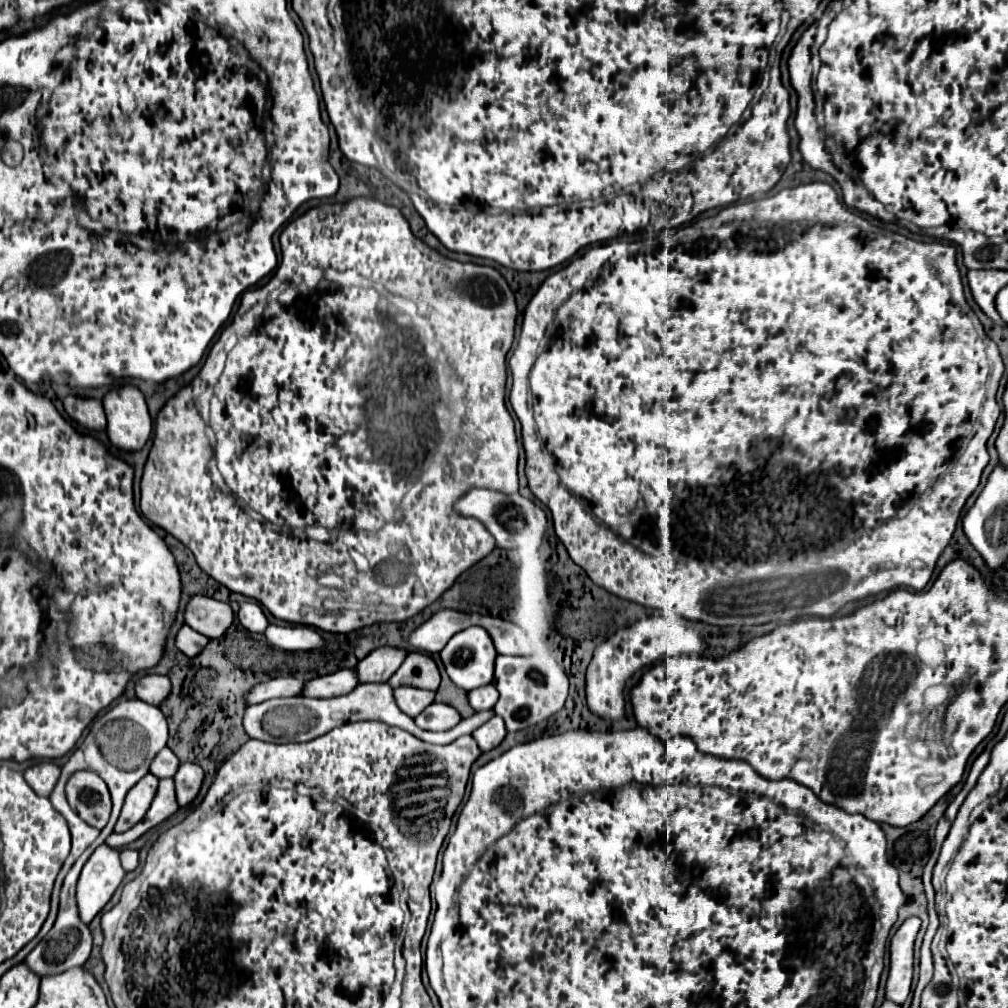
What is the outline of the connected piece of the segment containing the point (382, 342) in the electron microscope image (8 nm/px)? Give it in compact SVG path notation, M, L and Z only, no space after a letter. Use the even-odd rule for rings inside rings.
M357 196L357 198L351 198L349 202L343 202L343 204L323 204L323 206L315 206L315 208L311 208L311 210L307 210L303 216L299 216L297 220L293 220L291 224L287 224L287 228L285 228L285 230L281 232L281 236L279 236L279 242L281 245L282 258L278 268L275 271L277 273L273 274L272 278L266 285L260 288L249 289L243 293L238 311L234 315L232 322L223 329L219 339L208 352L208 357L206 357L205 364L201 368L197 378L195 378L195 380L193 380L189 386L181 388L181 390L179 390L179 392L177 392L173 398L169 398L169 400L167 400L167 404L165 404L165 406L159 410L157 420L155 420L155 426L153 426L153 430L155 430L153 446L151 446L149 458L147 458L147 462L145 462L143 480L141 480L141 514L143 514L143 516L149 520L149 522L153 522L155 526L159 526L159 528L163 528L165 532L169 532L171 536L175 536L179 542L183 542L183 544L185 544L185 546L187 546L187 548L193 552L193 556L195 556L195 560L197 560L199 568L201 568L205 574L209 574L213 580L217 580L219 584L223 584L223 586L225 586L225 588L229 588L231 592L237 592L237 594L243 594L243 596L247 596L247 598L257 600L261 606L265 606L265 608L267 608L267 610L269 610L269 612L271 612L275 618L279 618L279 620L285 620L285 622L291 622L291 624L307 624L307 626L315 626L315 628L319 628L319 630L325 630L325 632L337 632L337 634L349 634L349 632L353 632L353 630L359 630L359 628L365 628L365 626L371 626L371 624L379 624L379 622L405 622L405 620L413 618L415 614L419 614L419 612L421 612L423 608L427 608L429 604L433 604L433 602L435 602L435 600L437 600L437 598L439 598L439 596L441 596L445 590L449 590L449 588L455 584L455 580L457 580L457 578L459 578L463 572L467 572L467 570L469 570L473 564L477 564L481 558L485 558L485 556L487 556L487 554L489 554L489 552L495 548L493 536L489 534L489 530L485 530L485 526L483 526L481 522L477 522L475 518L465 518L465 516L461 516L461 514L457 514L457 512L453 510L455 500L457 500L461 494L469 492L469 488L487 488L487 490L497 490L497 492L505 492L505 494L515 494L515 492L519 490L517 468L520 445L515 433L513 418L511 418L511 414L507 412L507 408L505 408L505 380L507 380L505 356L507 356L507 352L509 352L509 348L511 348L511 344L513 344L513 332L515 332L515 320L517 320L517 304L515 304L515 294L511 292L509 284L505 282L505 278L503 278L503 276L501 276L501 274L499 274L495 268L491 268L491 266L479 266L479 264L461 264L461 262L457 262L457 260L447 260L447 258L445 258L445 256L441 256L437 250L429 248L425 242L421 242L421 240L419 240L419 238L417 238L417 236L411 232L409 222L405 220L405 216L403 216L403 214L401 214L401 212L399 212L395 206L387 206L387 204L379 202L379 200L377 200L377 198L373 198L373 196ZM375 344L377 344L377 348L375 350L370 350L369 345ZM209 385L215 385L215 396L211 398L211 412L209 412L209 426L211 426L211 430L215 432L215 448L211 448L211 444L207 442L207 438L205 438L205 422L201 420L201 416L199 416L199 412L197 412L197 408L195 408L195 398L197 398L197 396L201 396L201 394L208 389ZM211 456L215 456L215 460L217 460L217 468L219 468L221 476L225 478L227 486L231 488L231 496L233 496L235 500L237 500L237 498L241 498L243 502L247 502L247 506L249 506L249 508L253 508L255 512L259 512L259 514L263 516L264 521L269 521L279 526L278 530L269 530L269 526L267 526L267 524L257 522L257 520L251 520L251 516L247 516L247 514L245 514L245 512L243 512L239 506L233 506L233 498L229 498L229 494L221 494L221 492L219 492L219 490L213 486L213 482L211 482L211 478L209 478L209 474L207 474L207 462L211 460ZM399 504L401 504L401 512L397 514L397 518L393 518L393 516L395 516L395 510L399 508ZM305 524L321 524L321 526L323 526L323 528L327 528L329 532L335 532L335 530L339 528L337 530L337 534L340 535L344 530L345 537L343 537L341 541L332 540L330 547L327 547L327 543L318 542L312 542L311 547L309 544L307 544L307 542L301 542L301 540L297 540L297 538L287 536L288 527L303 528ZM347 562L349 562L349 568L347 568L347 570L357 570L357 572L359 572L359 580L369 580L371 592L377 592L377 594L367 594L367 598L365 598L367 604L357 602L357 600L351 600L351 598L345 594L347 582L345 582L345 578L341 576L341 570L345 568L345 564L347 564ZM315 598L319 598L319 600L321 600L323 610L317 610L317 606L313 606L313 604L315 604Z

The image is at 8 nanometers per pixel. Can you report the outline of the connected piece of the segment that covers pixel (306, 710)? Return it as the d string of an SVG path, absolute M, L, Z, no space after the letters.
M379 682L379 684L359 684L351 694L345 694L339 698L329 698L329 700L315 700L315 698L305 698L305 696L267 700L267 702L261 702L261 704L247 708L243 726L251 738L275 742L275 744L285 744L285 742L309 742L309 740L319 738L319 736L327 734L329 730L333 730L341 724L347 724L347 722L379 720L379 722L385 722L389 726L397 726L397 728L403 728L407 732L413 732L419 740L425 740L429 744L451 744L453 740L457 740L463 734L473 734L473 730L483 726L493 716L495 716L493 710L477 712L471 718L461 720L461 724L457 724L451 730L425 732L415 724L413 718L409 718L407 714L403 714L399 710L399 706L395 704L395 698L393 698L393 688L387 682Z

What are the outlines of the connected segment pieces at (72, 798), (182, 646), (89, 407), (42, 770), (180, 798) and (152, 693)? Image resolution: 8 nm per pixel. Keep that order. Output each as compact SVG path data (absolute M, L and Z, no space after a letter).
M75 772L67 782L69 806L97 830L103 830L111 814L107 784L95 772Z
M183 626L183 628L179 630L179 636L177 636L177 648L179 648L185 656L195 658L195 654L199 654L207 644L209 644L209 638L197 634L193 628Z
M69 394L63 400L63 408L75 422L85 426L87 430L105 430L107 426L103 406L95 398L79 398L75 394Z
M41 762L39 766L27 768L23 776L25 776L27 784L35 790L35 794L49 798L49 794L53 792L53 786L57 784L59 774L61 774L59 766L49 764L49 762Z
M183 762L175 774L175 790L177 790L177 802L179 806L187 806L189 802L193 802L203 786L203 778L205 772L201 770L201 766L193 764L193 762Z
M145 674L135 684L137 698L151 704L151 706L161 706L161 702L165 702L169 690L171 690L169 678L157 676L157 674Z

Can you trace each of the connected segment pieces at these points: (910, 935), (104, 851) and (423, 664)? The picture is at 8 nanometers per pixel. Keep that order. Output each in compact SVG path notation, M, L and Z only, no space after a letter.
M907 918L895 936L891 938L891 966L889 966L889 978L885 986L885 998L903 1004L909 996L911 990L911 980L913 980L913 944L917 938L917 932L921 928L919 918Z
M101 844L83 866L77 884L77 904L85 924L89 924L111 900L123 876L125 870L119 860L119 850Z
M411 652L401 664L401 668L389 678L389 684L393 688L413 686L413 688L437 690L439 682L441 682L441 674L435 660L423 652Z

